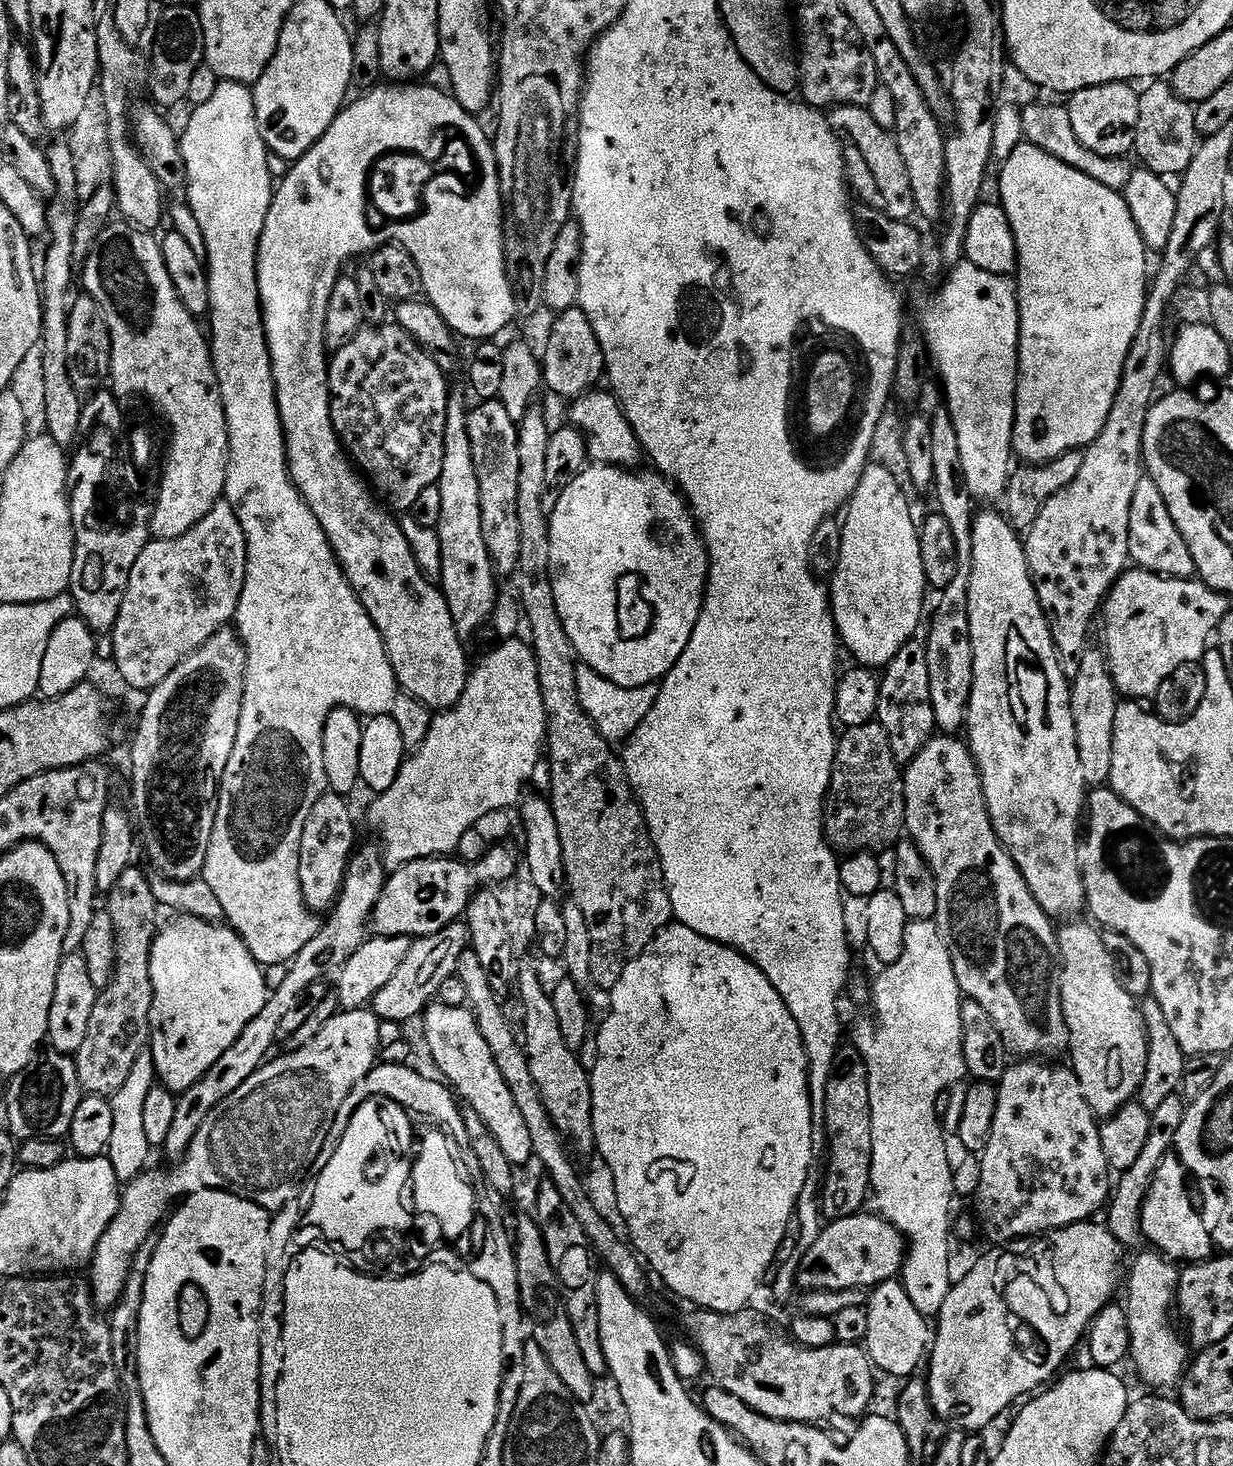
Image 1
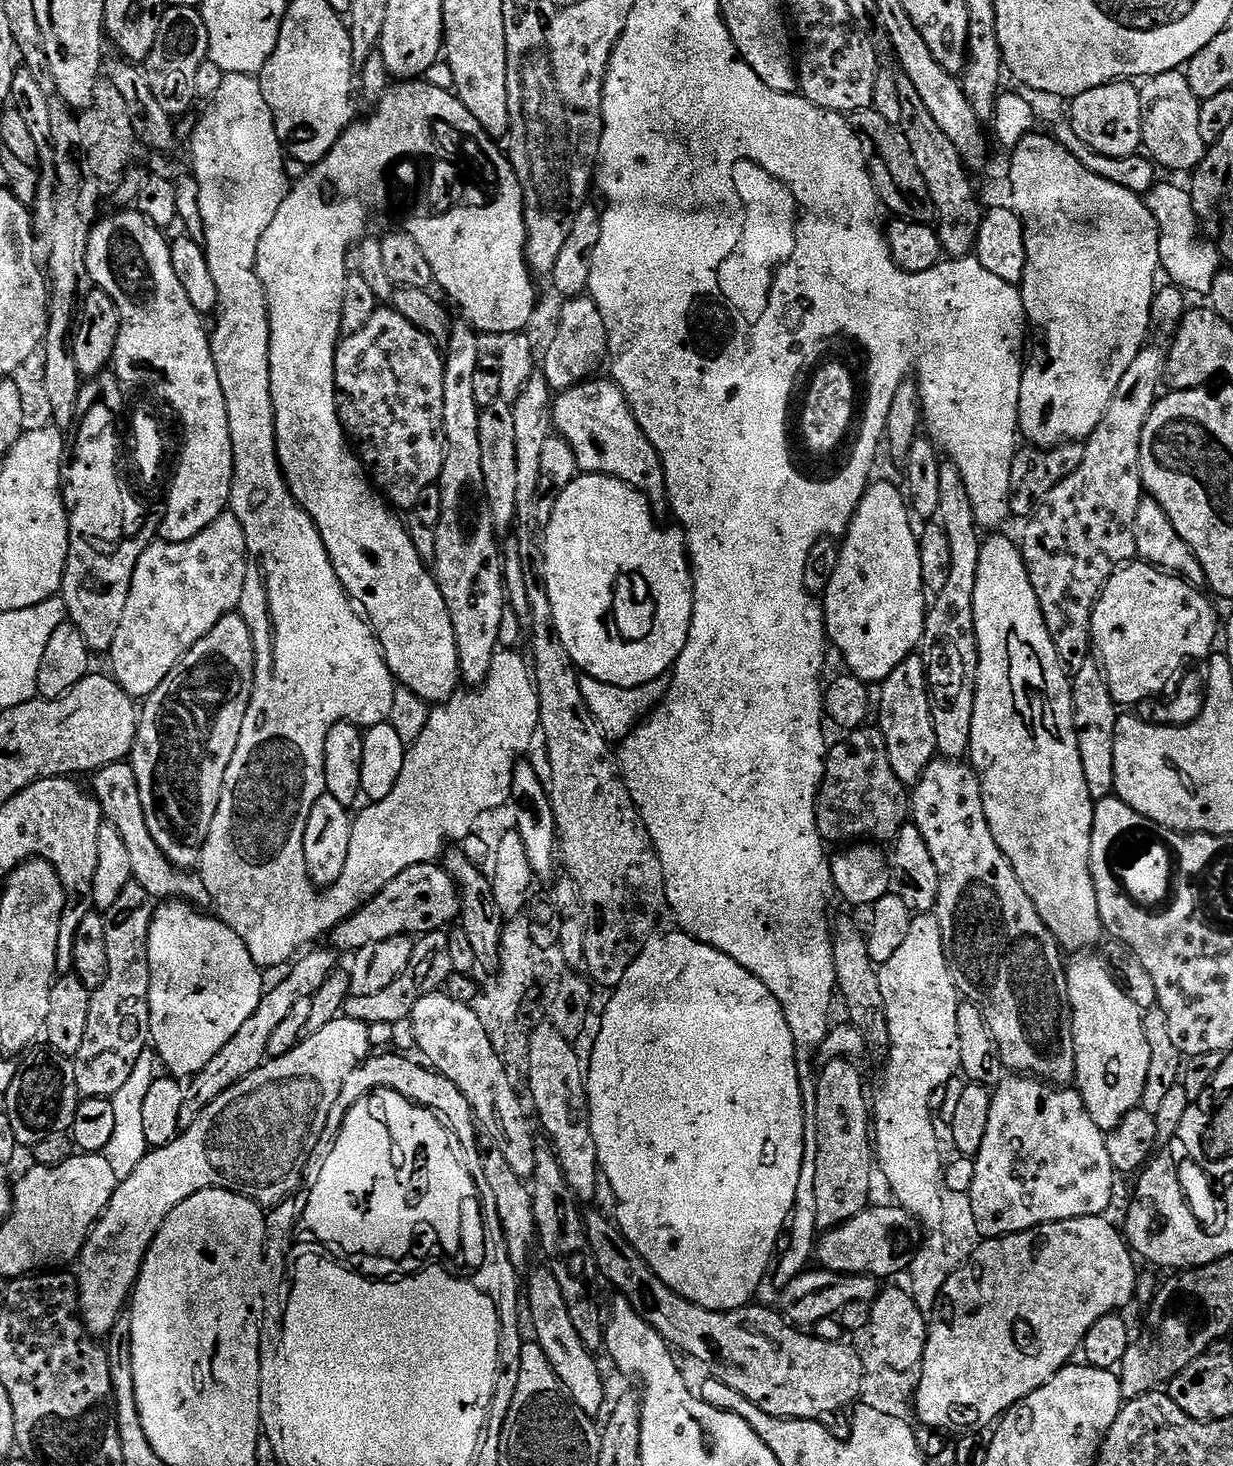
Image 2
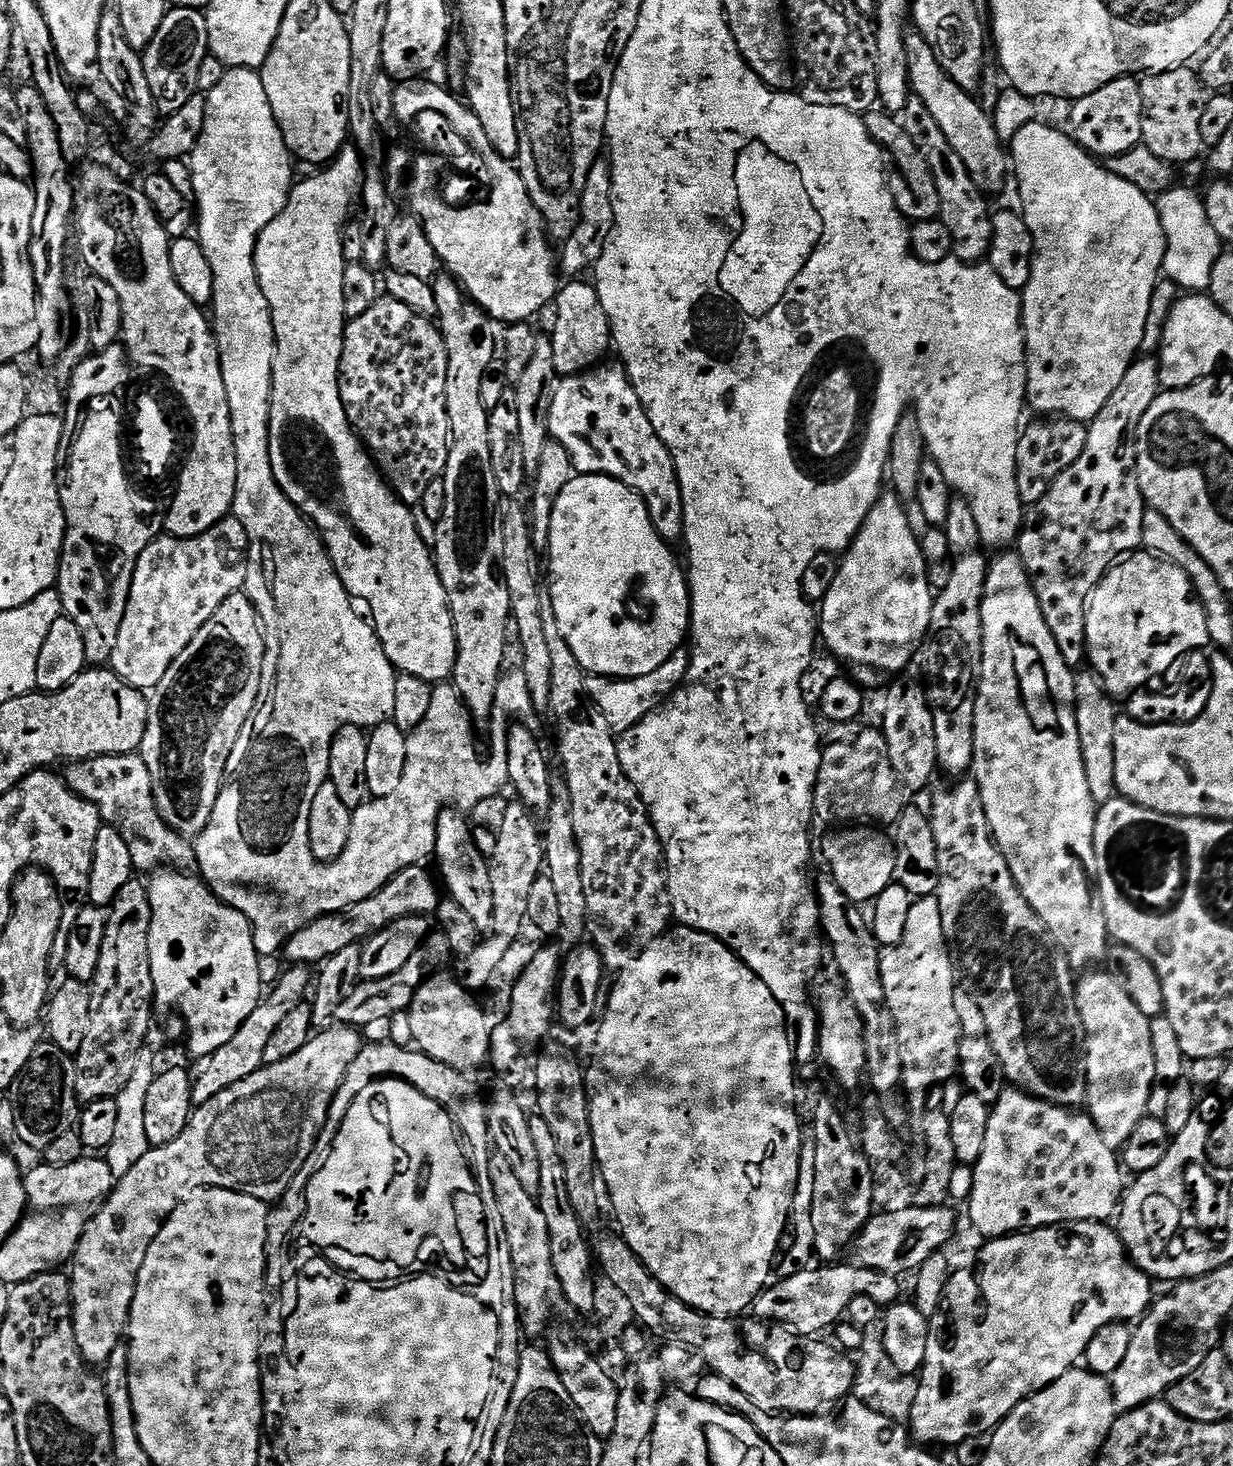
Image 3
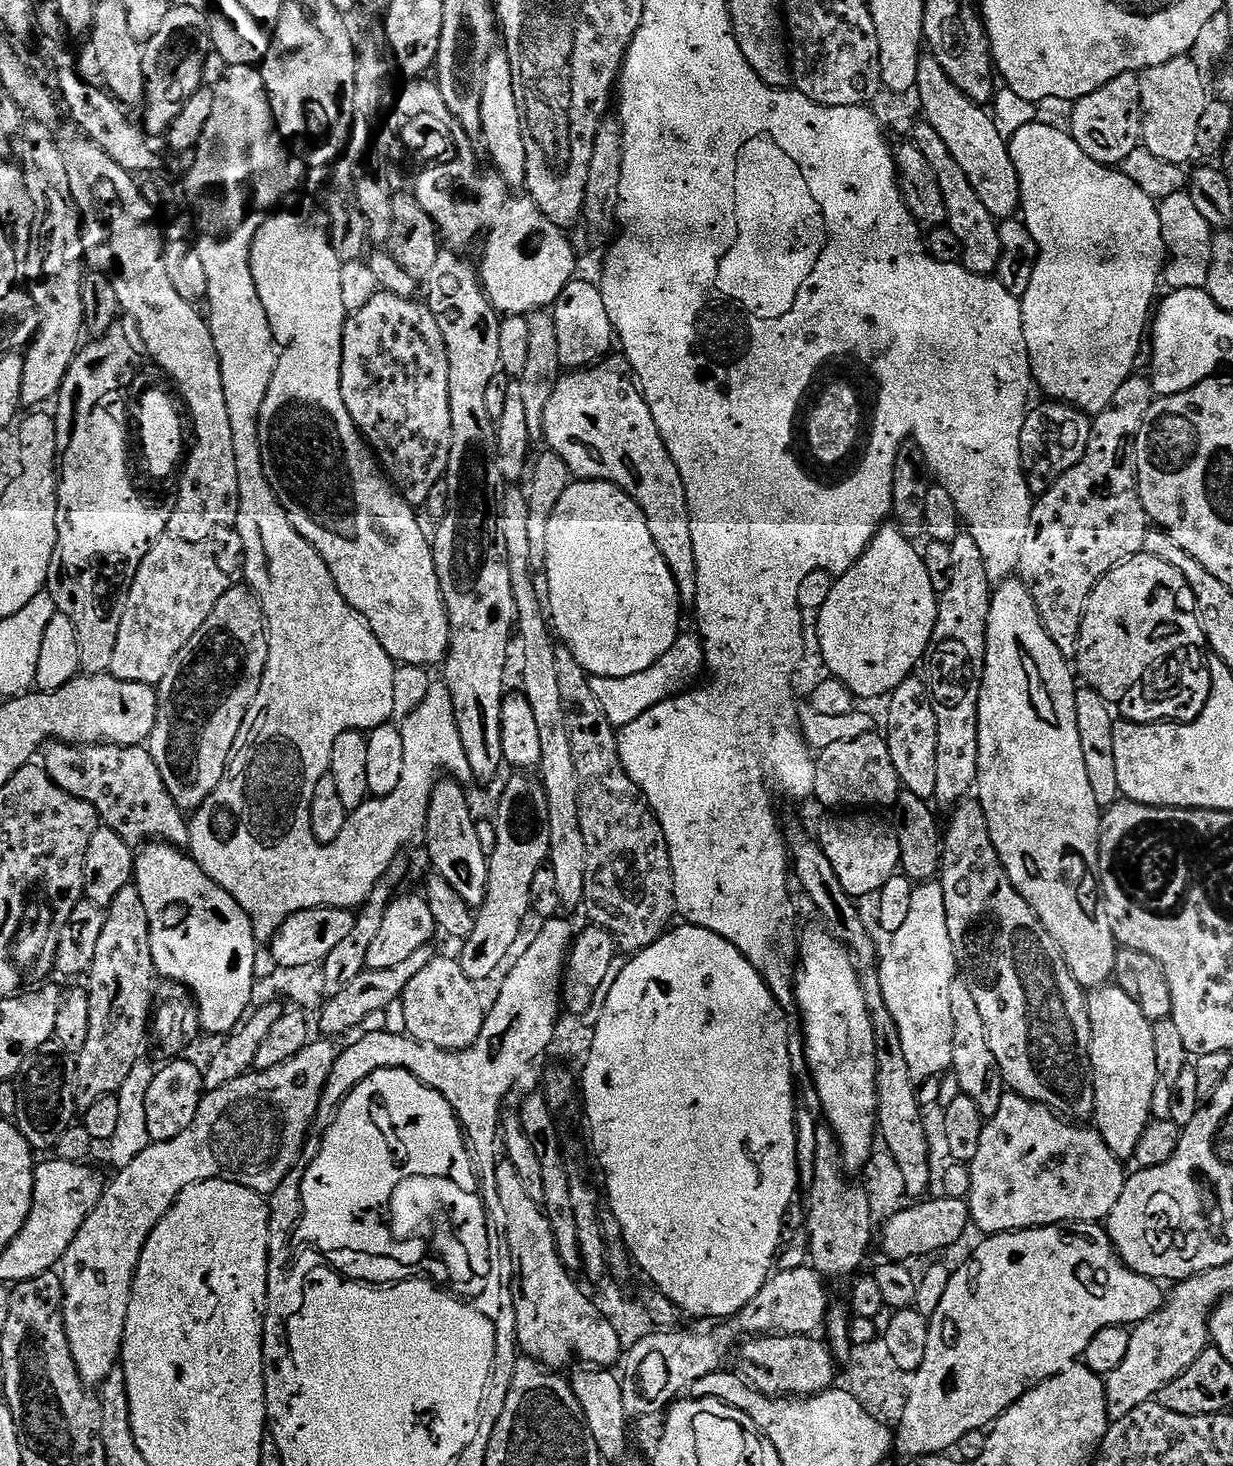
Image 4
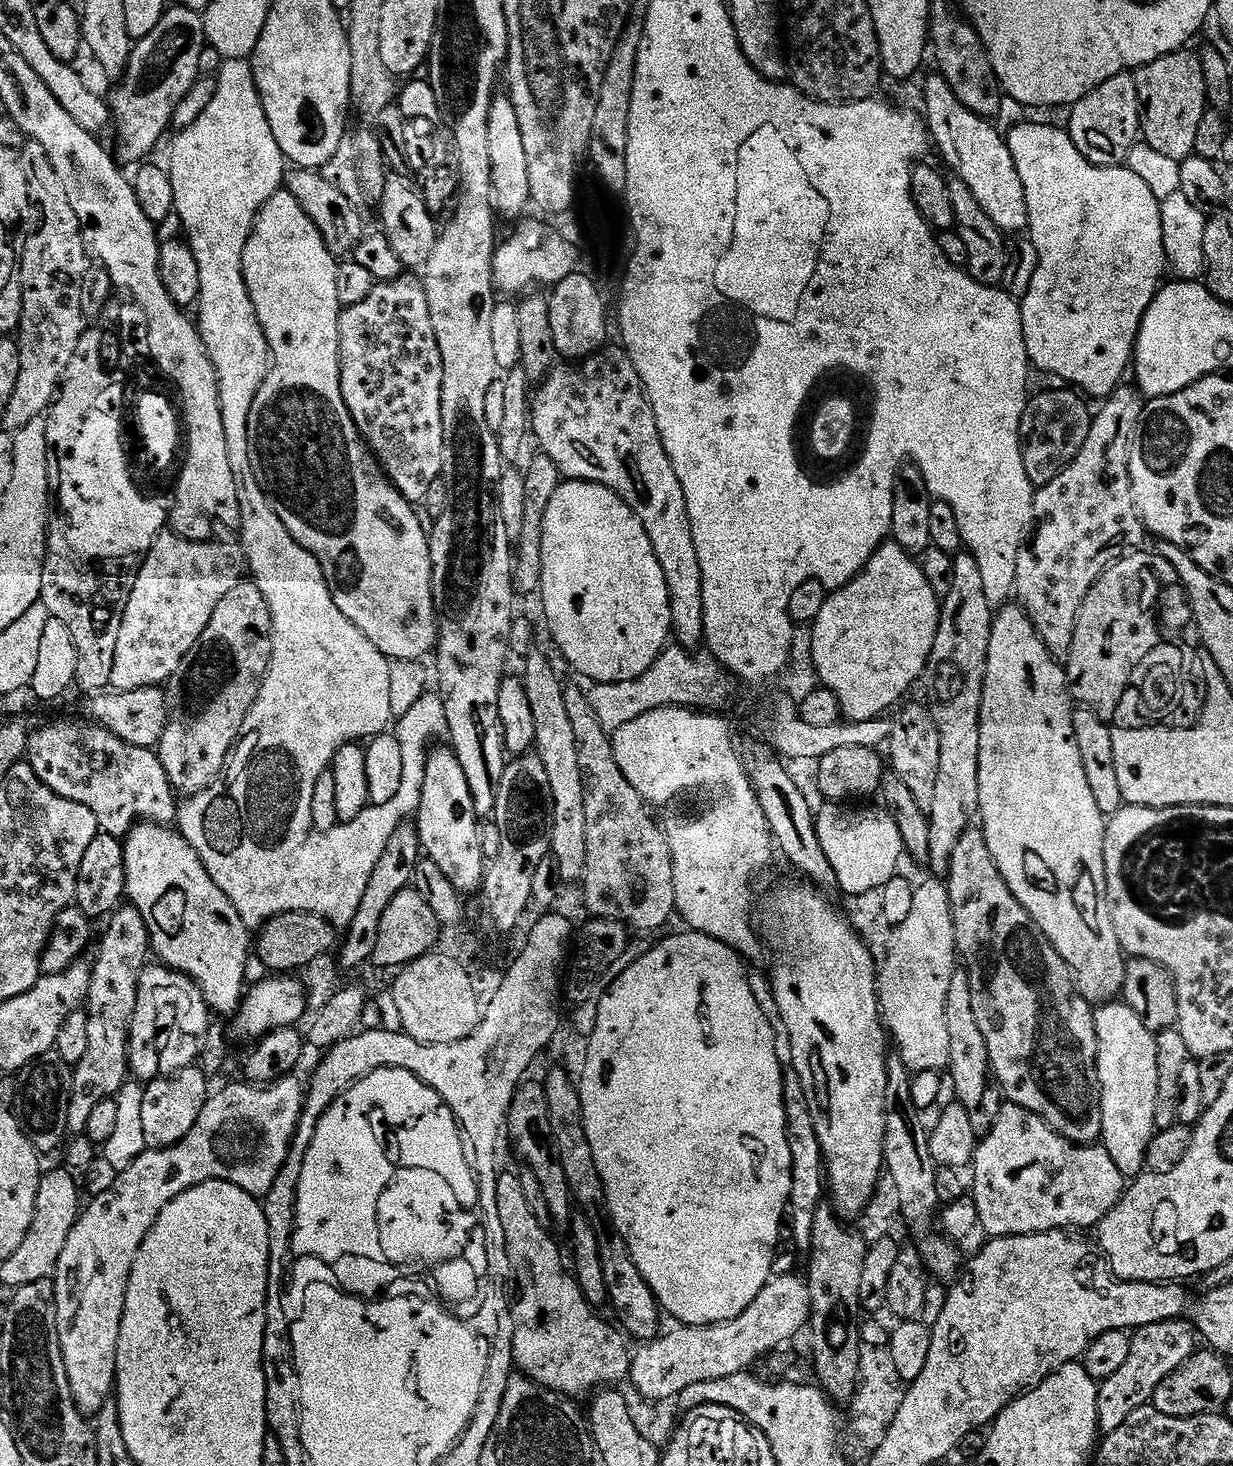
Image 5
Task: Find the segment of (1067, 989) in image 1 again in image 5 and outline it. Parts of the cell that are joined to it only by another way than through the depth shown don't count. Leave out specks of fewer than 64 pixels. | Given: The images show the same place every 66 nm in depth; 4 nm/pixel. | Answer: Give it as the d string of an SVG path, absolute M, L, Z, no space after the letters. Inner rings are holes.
M1113 1002L1095 1009L1096 1040L1098 1054L1096 1069L1100 1083L1100 1101L1102 1102L1102 1147L1114 1158L1114 1166L1126 1178L1135 1178L1145 1171L1146 1150L1158 1129L1154 1122L1154 1106L1158 1102L1158 1046L1156 1037L1146 1026L1142 1026L1142 1018L1130 1010L1123 1002Z

